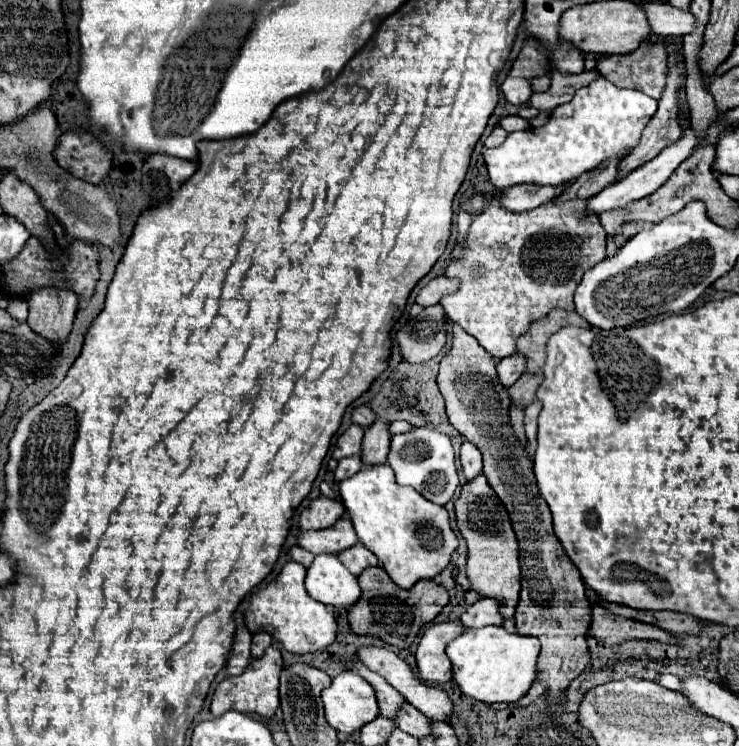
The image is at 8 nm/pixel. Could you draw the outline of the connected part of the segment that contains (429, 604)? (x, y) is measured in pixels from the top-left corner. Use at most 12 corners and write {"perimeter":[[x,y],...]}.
{"perimeter":[[382,567],[364,569],[348,611],[356,635],[408,649],[448,603],[420,581],[404,591]]}

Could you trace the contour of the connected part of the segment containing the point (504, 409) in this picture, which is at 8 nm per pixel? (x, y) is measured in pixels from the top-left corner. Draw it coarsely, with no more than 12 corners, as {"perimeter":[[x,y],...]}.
{"perimeter":[[454,325],[438,387],[510,513],[514,619],[556,705],[590,661],[592,605],[554,535],[494,357]]}

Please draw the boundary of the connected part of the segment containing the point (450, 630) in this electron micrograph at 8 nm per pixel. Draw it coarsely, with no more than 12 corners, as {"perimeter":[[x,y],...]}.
{"perimeter":[[460,619],[424,631],[416,663],[424,681],[446,683],[446,645],[464,633]]}

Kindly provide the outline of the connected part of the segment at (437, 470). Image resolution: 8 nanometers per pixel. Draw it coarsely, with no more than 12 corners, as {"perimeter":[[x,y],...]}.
{"perimeter":[[432,427],[392,435],[398,485],[446,505],[460,483],[452,441]]}

